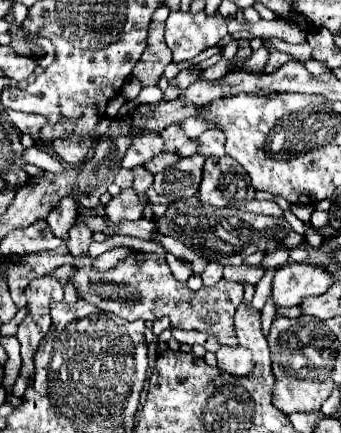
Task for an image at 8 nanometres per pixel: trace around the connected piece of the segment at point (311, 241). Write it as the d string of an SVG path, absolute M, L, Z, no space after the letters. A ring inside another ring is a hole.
M310 223L305 224L305 241L314 249L318 249L322 244L322 237L312 227Z

